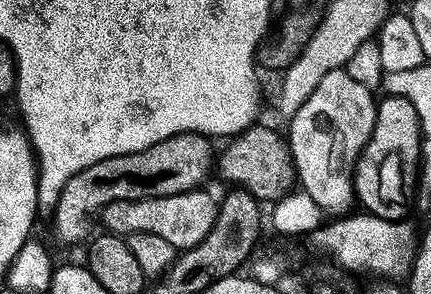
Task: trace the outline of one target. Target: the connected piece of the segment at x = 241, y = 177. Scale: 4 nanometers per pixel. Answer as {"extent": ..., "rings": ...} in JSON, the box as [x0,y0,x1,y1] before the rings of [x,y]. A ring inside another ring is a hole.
{"extent":[217,124,296,204],"rings":[[[252,124],[240,134],[234,135],[231,142],[223,150],[223,155],[218,155],[217,170],[223,173],[223,178],[232,187],[248,190],[254,198],[271,204],[286,194],[292,193],[296,185],[295,161],[291,159],[290,145],[281,134],[270,130],[267,126]]]}

